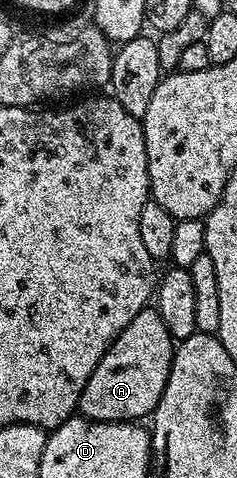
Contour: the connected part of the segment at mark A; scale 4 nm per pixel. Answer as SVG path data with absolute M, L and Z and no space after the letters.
M157 309L141 310L114 338L100 364L92 372L78 401L77 413L94 422L128 422L153 415L172 368L176 340L168 332Z

